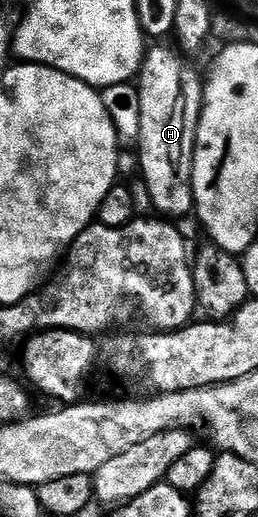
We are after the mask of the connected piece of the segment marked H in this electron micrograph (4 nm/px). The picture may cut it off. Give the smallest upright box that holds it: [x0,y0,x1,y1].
[138,47,204,218]

